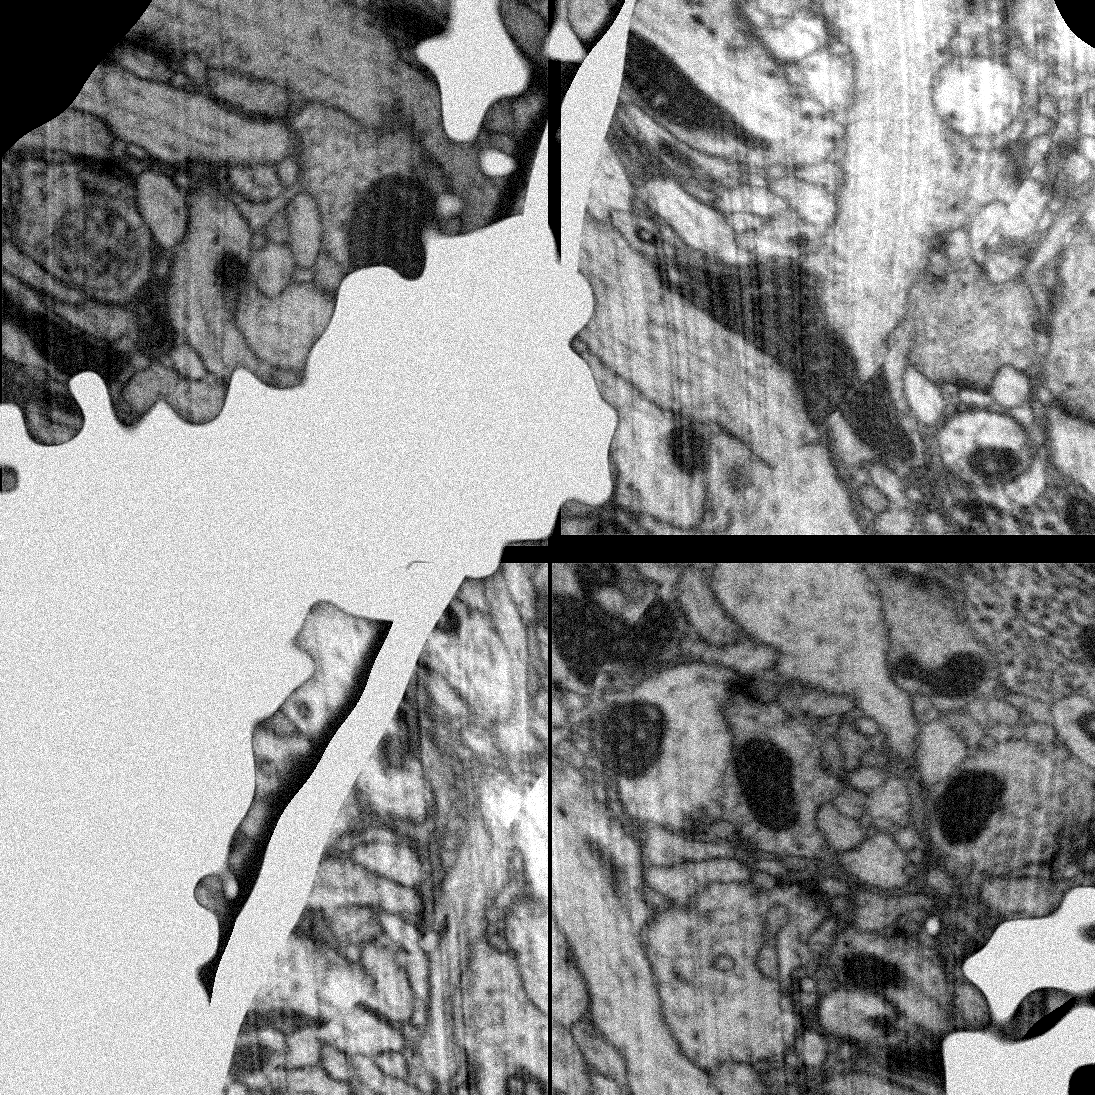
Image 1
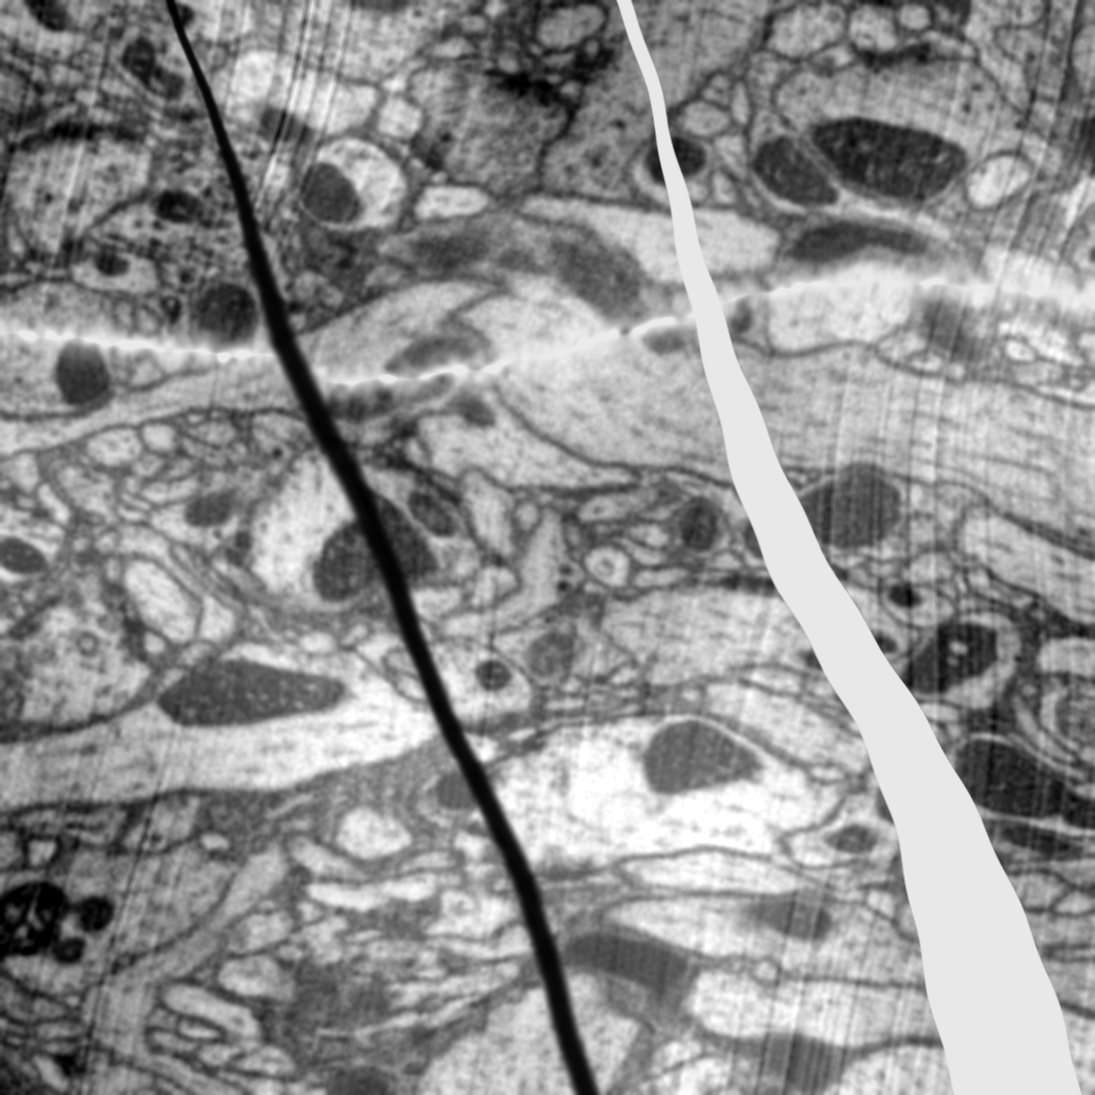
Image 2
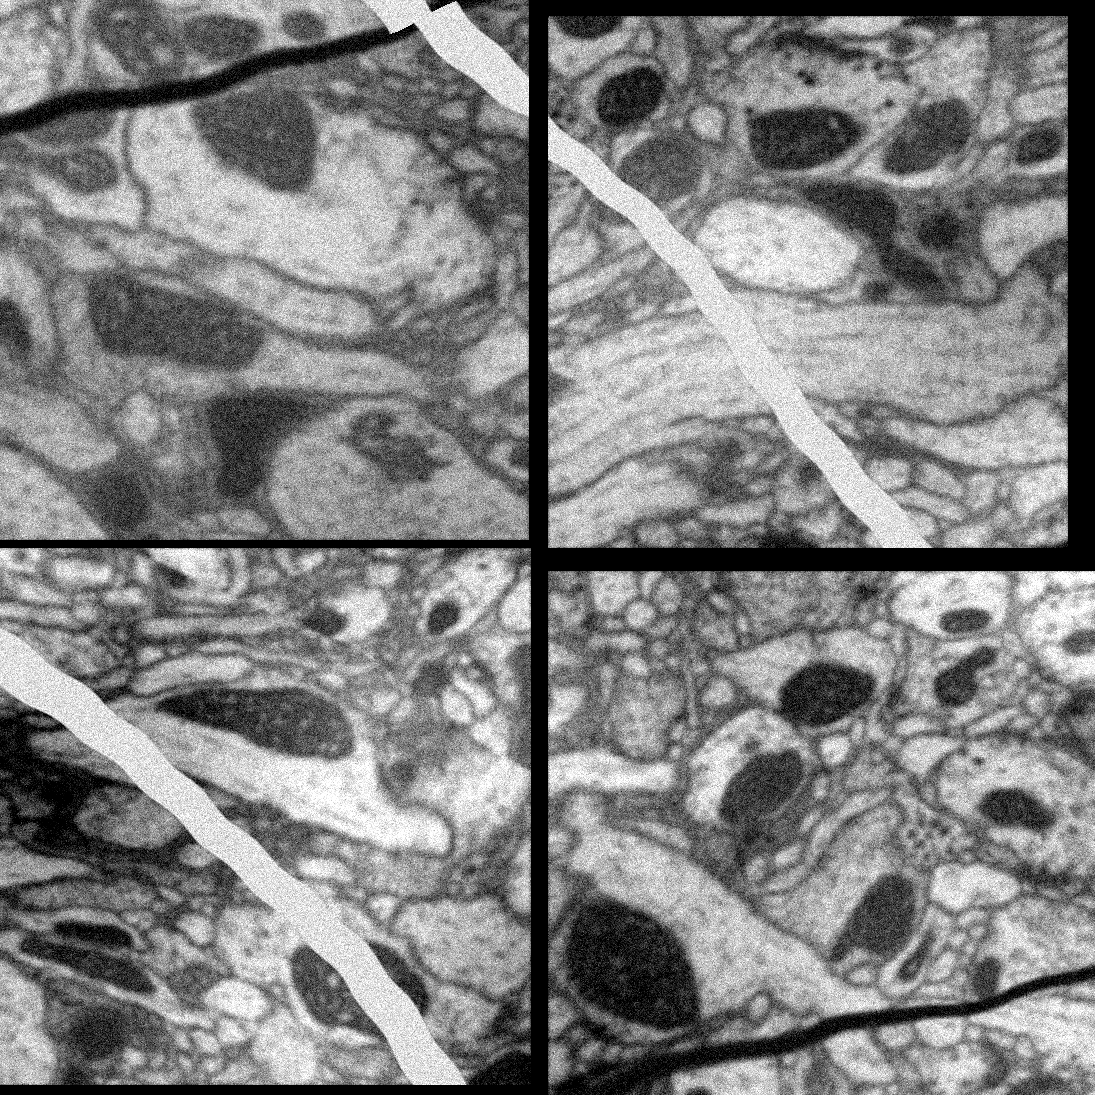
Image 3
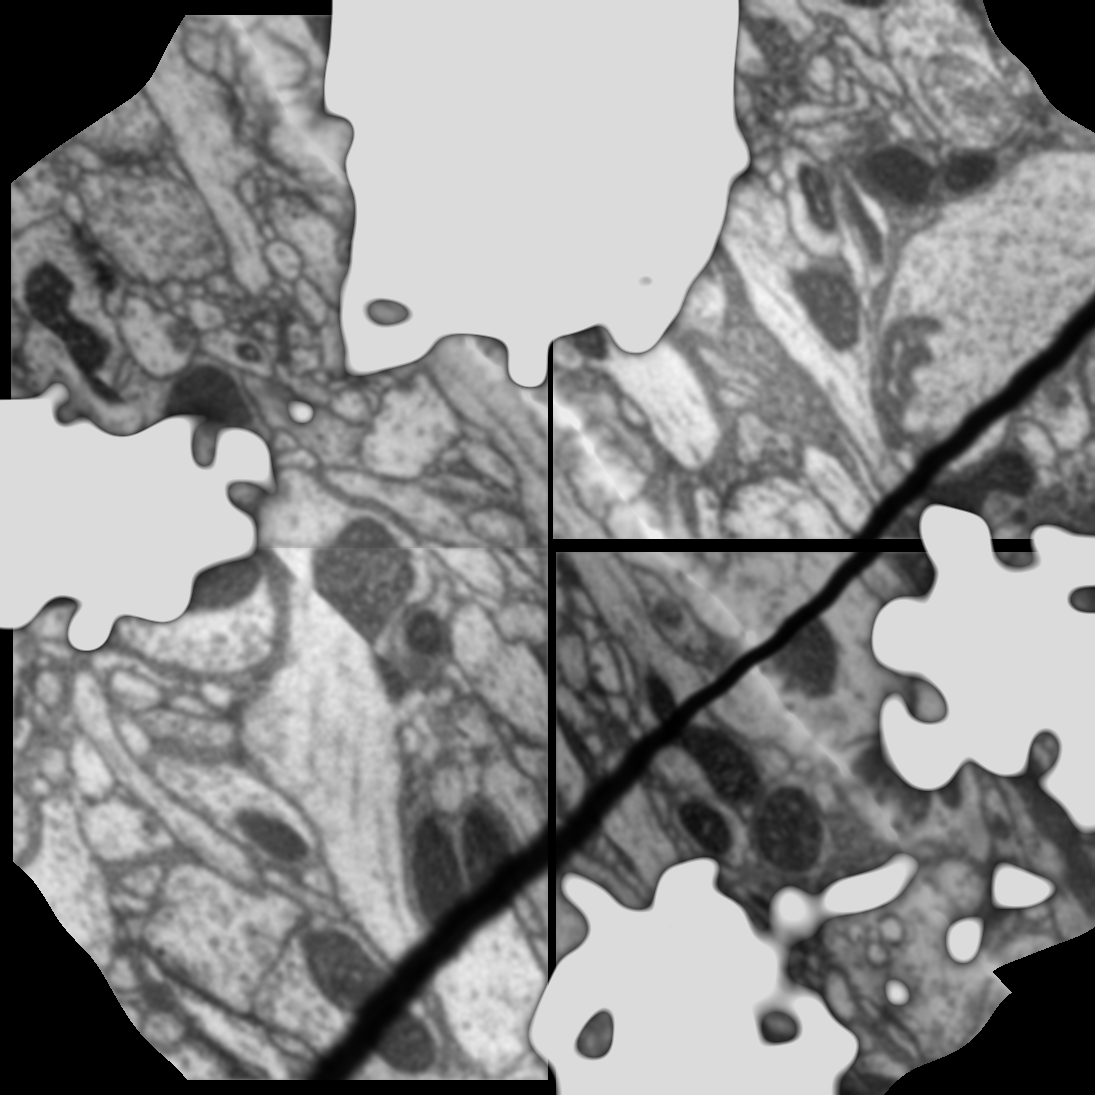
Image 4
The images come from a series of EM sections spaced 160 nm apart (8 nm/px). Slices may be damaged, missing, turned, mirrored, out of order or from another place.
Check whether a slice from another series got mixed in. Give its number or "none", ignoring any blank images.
none

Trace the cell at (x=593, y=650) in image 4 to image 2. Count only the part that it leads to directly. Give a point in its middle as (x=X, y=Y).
(x=607, y=564)

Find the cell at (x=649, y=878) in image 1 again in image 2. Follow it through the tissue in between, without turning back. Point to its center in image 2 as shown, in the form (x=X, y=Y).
(x=166, y=608)

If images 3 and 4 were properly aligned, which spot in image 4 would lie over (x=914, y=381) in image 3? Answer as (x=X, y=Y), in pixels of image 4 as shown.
(x=523, y=762)

